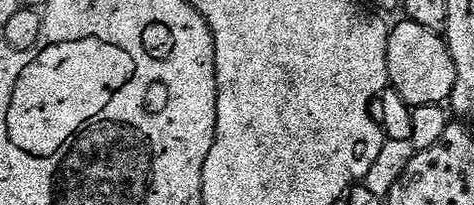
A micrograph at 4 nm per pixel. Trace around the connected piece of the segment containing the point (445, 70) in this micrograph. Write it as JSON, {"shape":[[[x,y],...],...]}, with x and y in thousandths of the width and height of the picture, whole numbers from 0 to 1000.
{"shape":[[[848,102],[821,161],[816,220],[816,337],[827,439],[850,473],[865,522],[937,507],[954,468],[964,410],[960,298],[947,254],[947,215],[924,156],[882,112]]]}

